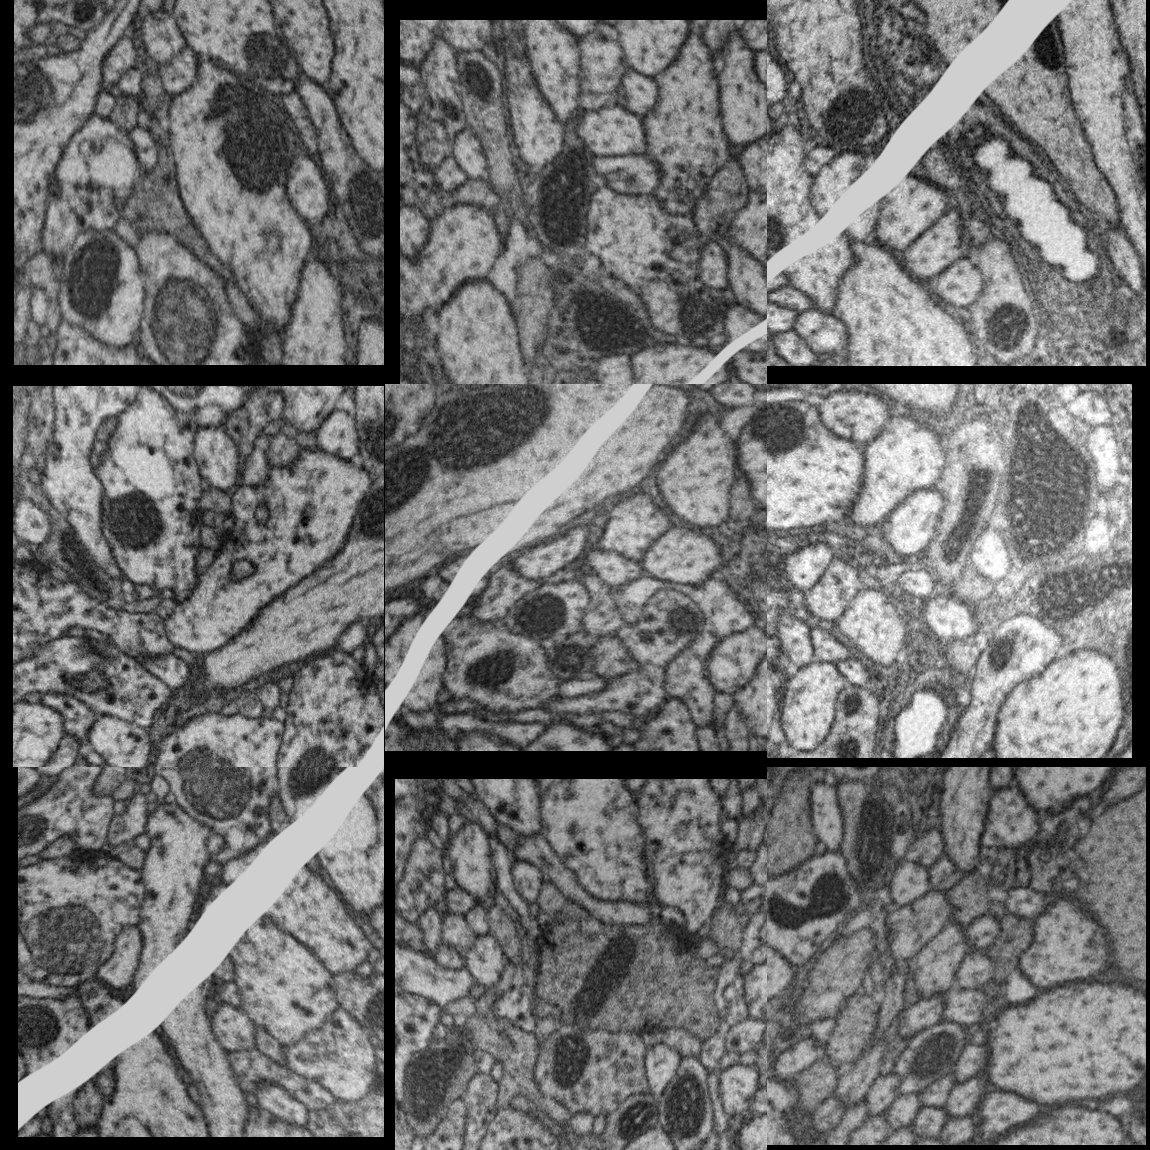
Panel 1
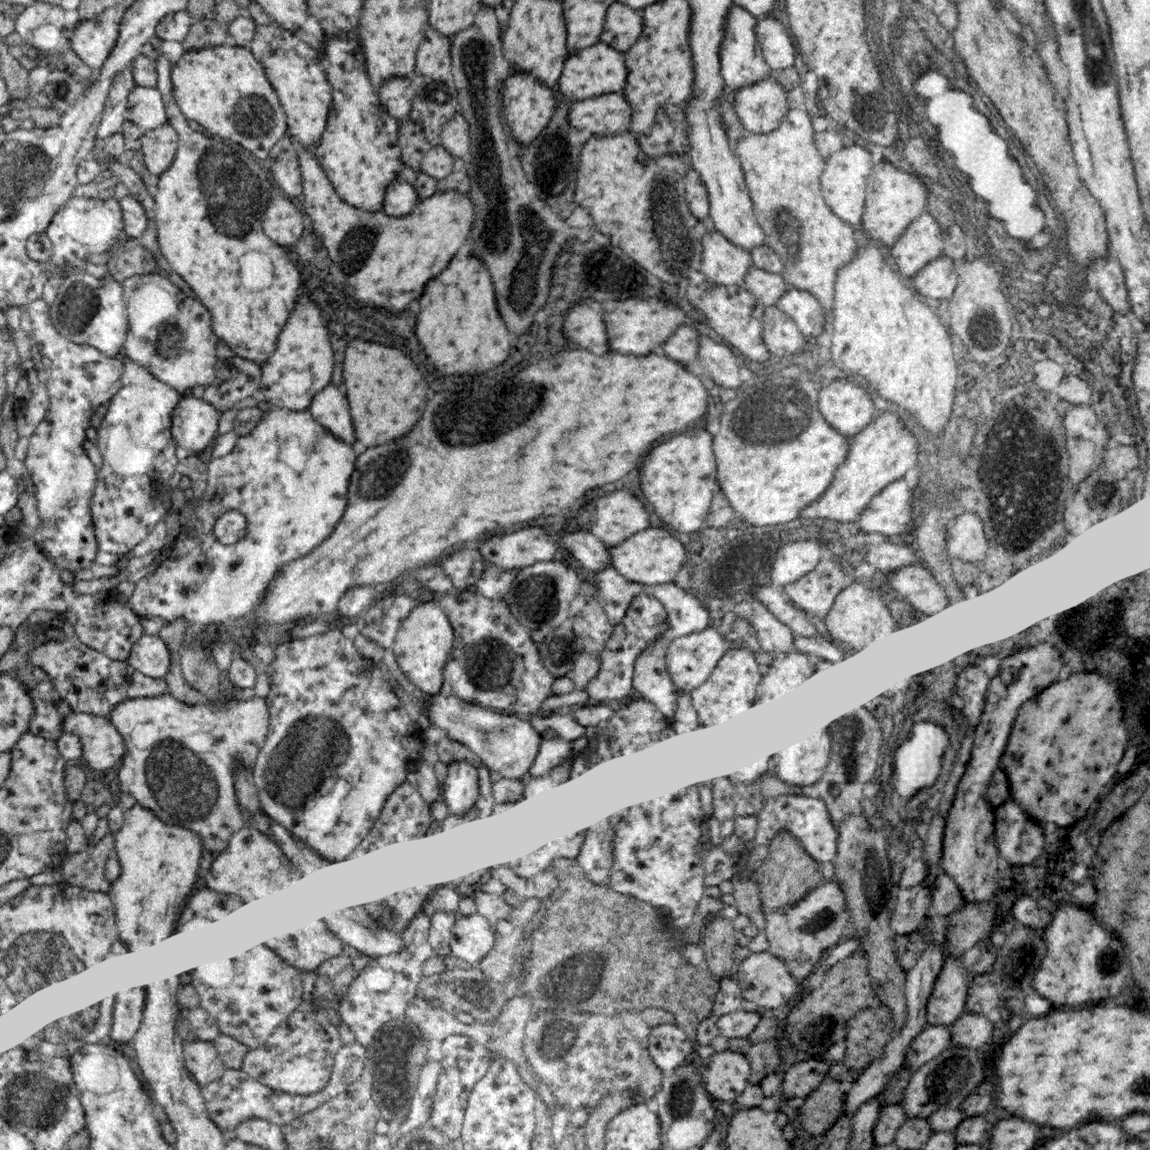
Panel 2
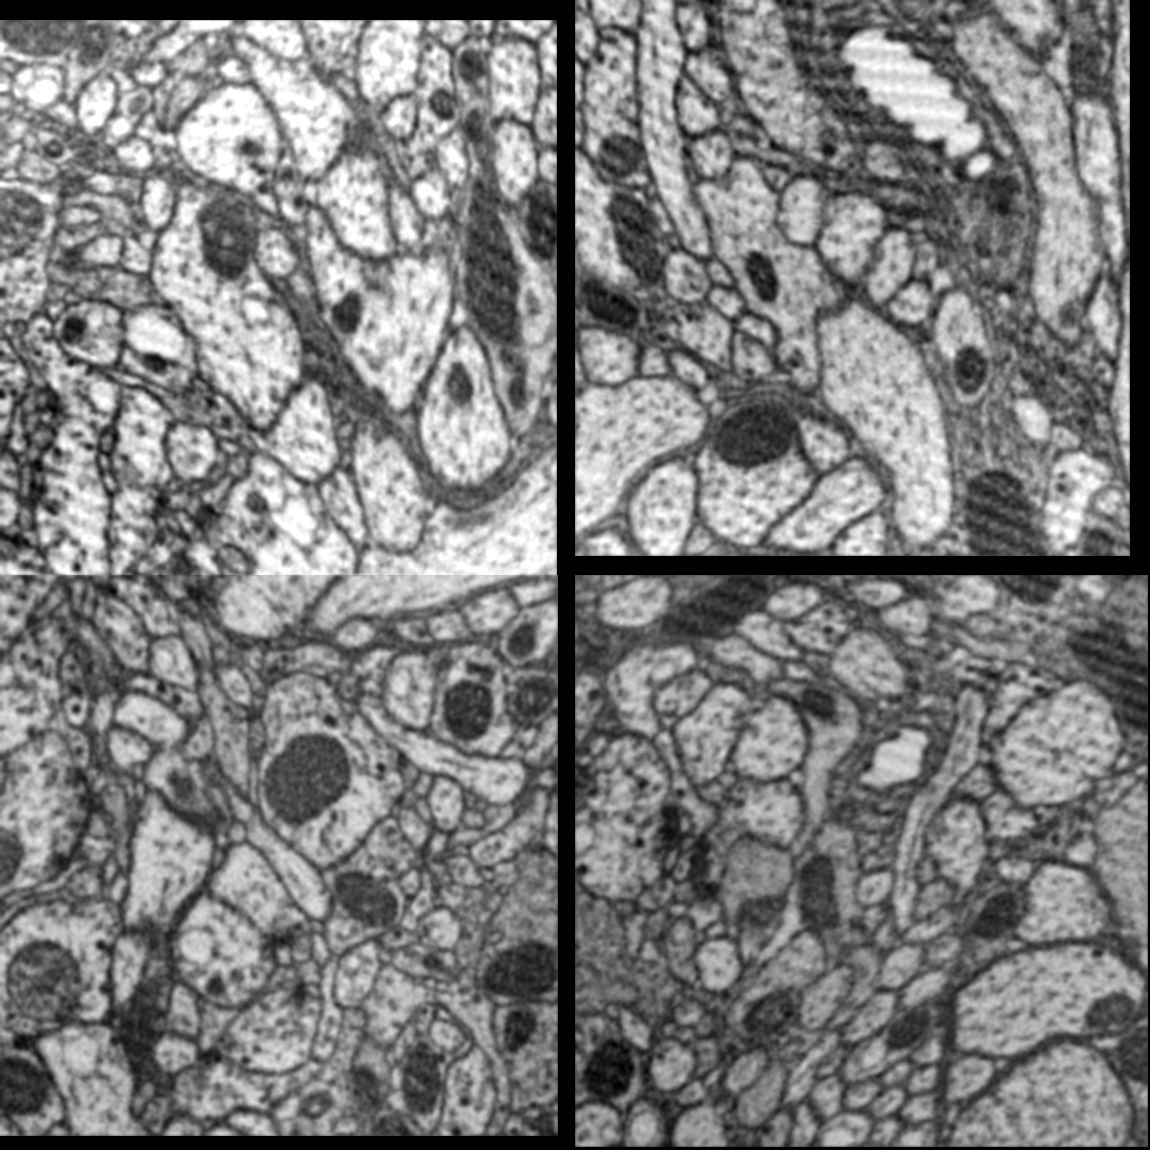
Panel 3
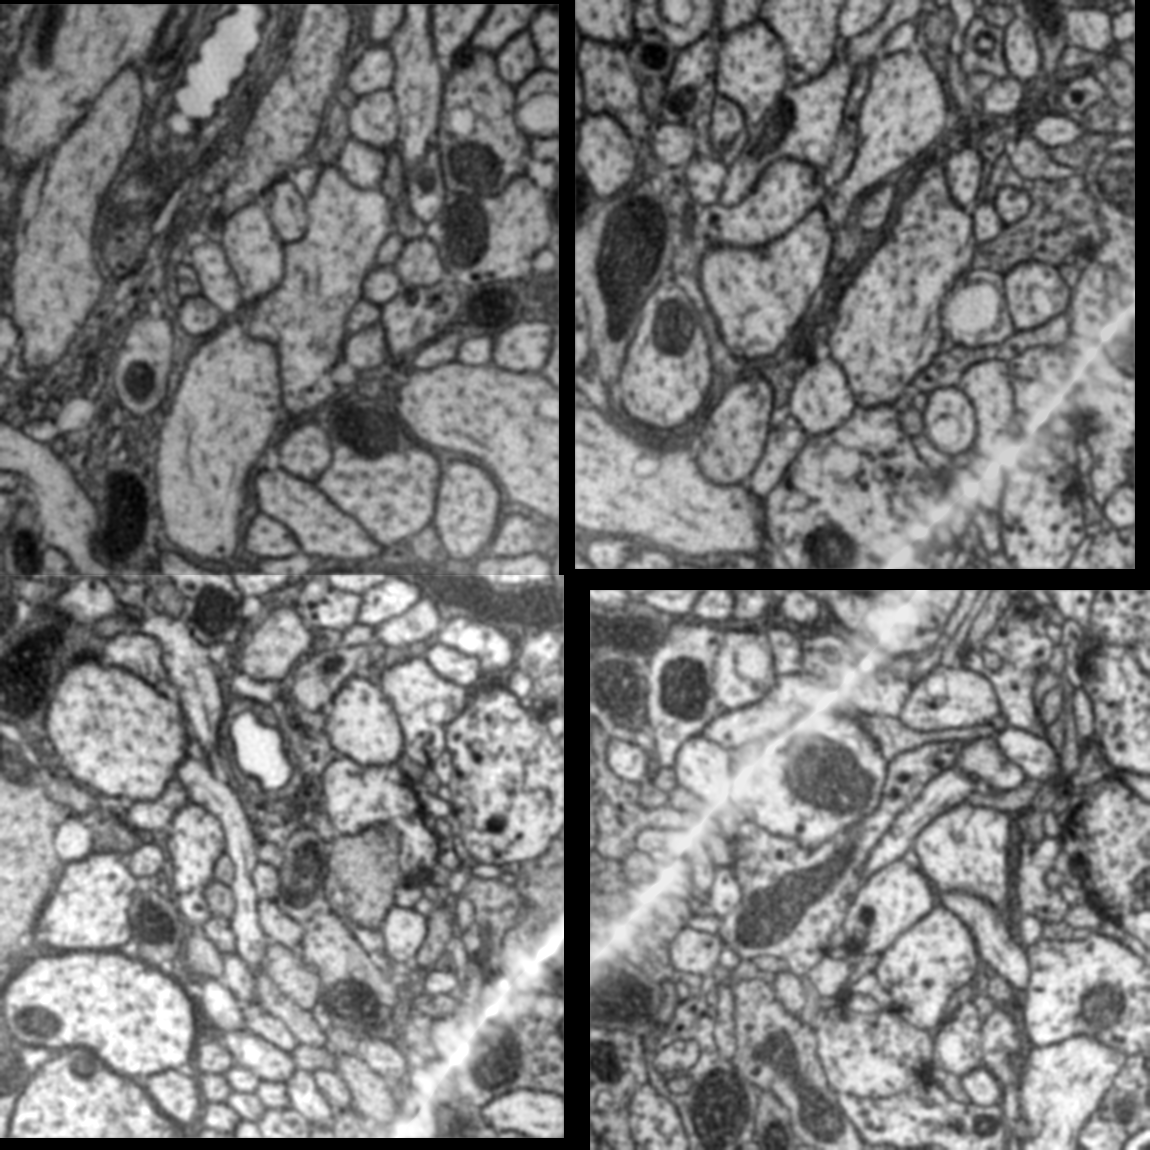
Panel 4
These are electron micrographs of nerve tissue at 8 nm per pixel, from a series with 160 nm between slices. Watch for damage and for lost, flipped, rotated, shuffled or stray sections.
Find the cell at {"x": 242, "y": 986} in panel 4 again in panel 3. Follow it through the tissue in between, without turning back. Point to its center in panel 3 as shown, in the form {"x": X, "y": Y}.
{"x": 903, "y": 964}

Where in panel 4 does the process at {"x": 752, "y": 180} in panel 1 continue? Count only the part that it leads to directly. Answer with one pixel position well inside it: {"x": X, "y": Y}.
{"x": 362, "y": 166}

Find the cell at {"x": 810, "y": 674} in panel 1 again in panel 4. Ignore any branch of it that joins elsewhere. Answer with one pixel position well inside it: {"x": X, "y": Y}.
{"x": 364, "y": 727}

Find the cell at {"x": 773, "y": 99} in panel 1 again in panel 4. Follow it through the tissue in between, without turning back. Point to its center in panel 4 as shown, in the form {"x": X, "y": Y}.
{"x": 373, "y": 72}

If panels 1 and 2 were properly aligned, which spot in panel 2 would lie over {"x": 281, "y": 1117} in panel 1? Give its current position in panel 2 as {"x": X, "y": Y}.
{"x": 250, "y": 1136}

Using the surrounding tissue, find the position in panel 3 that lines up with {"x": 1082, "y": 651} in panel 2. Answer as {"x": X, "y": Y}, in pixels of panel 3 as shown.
{"x": 1086, "y": 650}

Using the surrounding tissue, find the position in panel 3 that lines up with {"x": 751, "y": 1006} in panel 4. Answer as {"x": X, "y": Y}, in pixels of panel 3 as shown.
{"x": 388, "y": 986}

